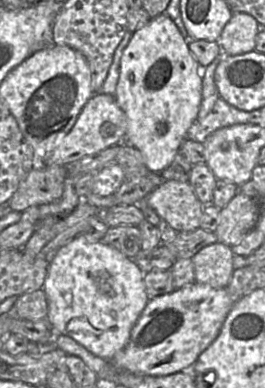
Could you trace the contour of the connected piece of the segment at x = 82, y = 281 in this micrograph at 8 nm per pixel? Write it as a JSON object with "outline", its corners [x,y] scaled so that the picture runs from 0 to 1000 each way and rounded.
{"outline":[[[283,611],[219,644],[162,732],[204,856],[268,869],[358,918],[419,928],[487,881],[494,851],[558,781],[547,706],[438,639]]]}

